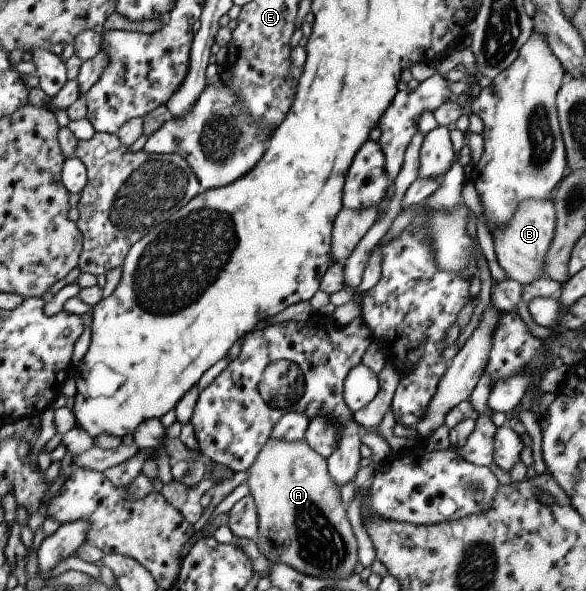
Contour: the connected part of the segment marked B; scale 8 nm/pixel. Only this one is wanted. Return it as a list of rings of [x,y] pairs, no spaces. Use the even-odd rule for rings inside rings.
[[[526,200],[516,206],[516,212],[508,226],[489,230],[496,254],[496,262],[507,278],[525,285],[544,277],[544,256],[555,234],[556,222],[553,202],[549,200]]]

